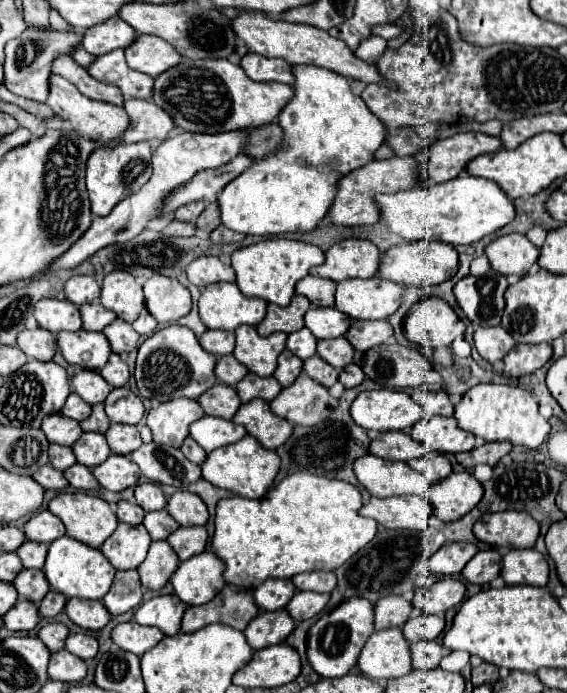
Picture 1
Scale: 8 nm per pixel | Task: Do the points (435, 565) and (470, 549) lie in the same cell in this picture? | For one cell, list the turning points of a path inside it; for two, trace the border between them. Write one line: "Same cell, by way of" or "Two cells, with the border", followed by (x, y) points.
Same cell, by way of (459, 565)

